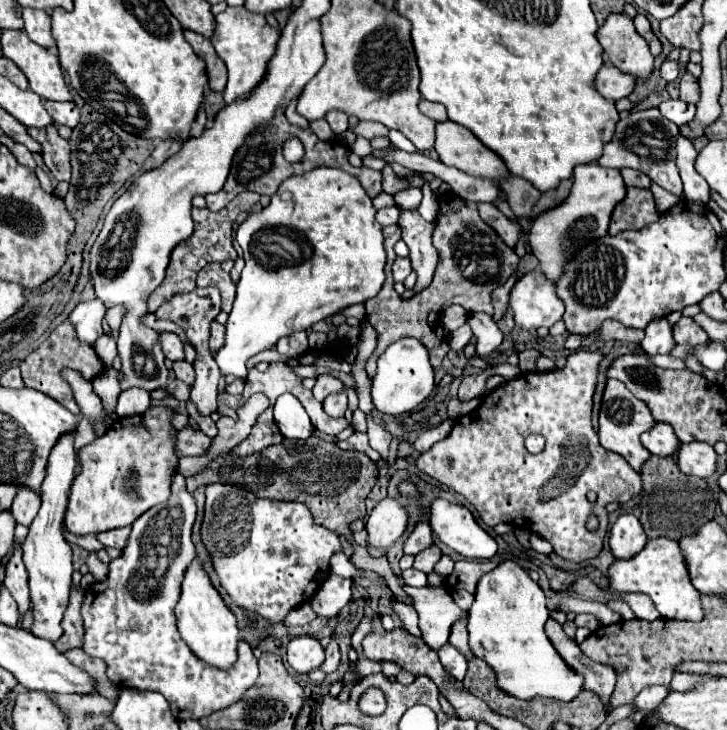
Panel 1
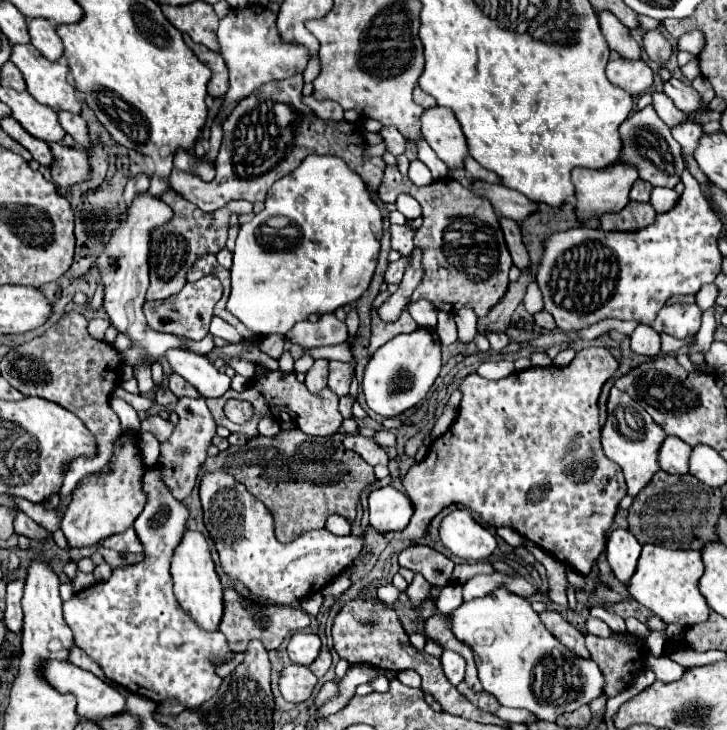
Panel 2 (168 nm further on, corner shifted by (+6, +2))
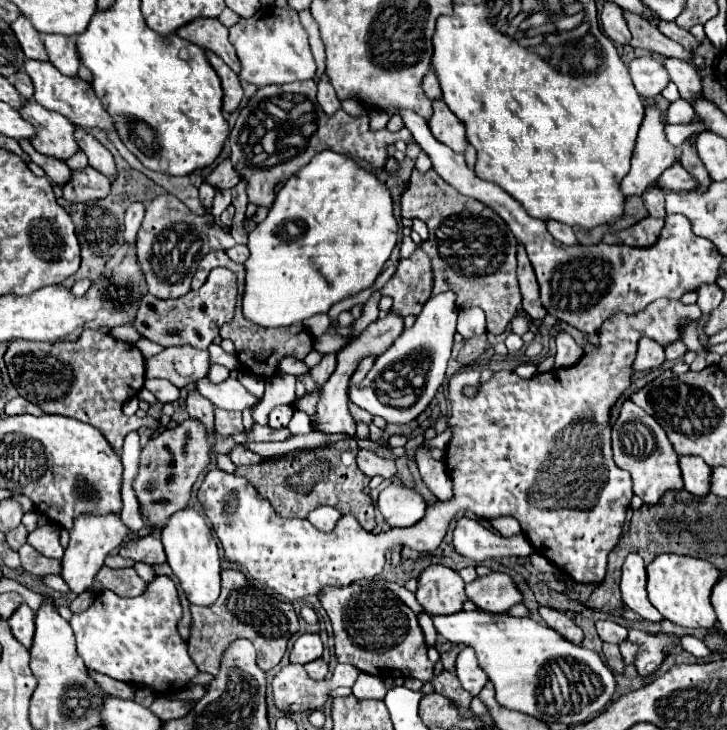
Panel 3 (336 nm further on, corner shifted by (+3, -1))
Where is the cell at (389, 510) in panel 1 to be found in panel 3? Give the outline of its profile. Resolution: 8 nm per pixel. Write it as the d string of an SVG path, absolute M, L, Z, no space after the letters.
M388 485L380 491L376 507L390 527L412 527L424 517L426 501L414 489Z

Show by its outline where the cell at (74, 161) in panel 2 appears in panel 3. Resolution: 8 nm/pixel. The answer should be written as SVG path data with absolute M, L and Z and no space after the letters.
M88 165L80 171L72 171L72 177L62 187L62 191L66 201L94 201L106 197L110 191L110 179Z

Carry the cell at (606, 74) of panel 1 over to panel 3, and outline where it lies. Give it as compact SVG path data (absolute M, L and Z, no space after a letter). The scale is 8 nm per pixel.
M652 57L632 59L628 65L628 73L630 73L630 79L632 79L636 91L646 99L662 93L662 89L670 81L670 75L666 73L664 65L654 61Z

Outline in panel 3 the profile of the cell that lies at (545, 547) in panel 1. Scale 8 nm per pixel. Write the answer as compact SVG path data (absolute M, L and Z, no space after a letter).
M490 573L466 583L468 599L484 611L508 611L522 601L522 591L506 573Z

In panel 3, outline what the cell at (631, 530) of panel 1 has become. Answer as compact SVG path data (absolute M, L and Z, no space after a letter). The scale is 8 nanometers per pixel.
M630 553L622 565L620 591L624 605L628 605L640 617L648 621L662 621L662 615L646 597L646 563L638 553Z

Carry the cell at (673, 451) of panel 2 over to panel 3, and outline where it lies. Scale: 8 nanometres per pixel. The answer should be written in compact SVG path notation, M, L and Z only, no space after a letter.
M680 455L680 471L684 489L696 497L704 497L710 491L710 467L698 455Z

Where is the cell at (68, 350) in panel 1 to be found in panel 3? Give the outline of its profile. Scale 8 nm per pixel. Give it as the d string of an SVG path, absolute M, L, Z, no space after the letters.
M84 329L76 341L62 343L36 343L12 341L4 355L8 375L16 391L38 405L44 413L68 415L72 419L96 427L116 453L122 451L126 433L146 425L136 415L126 417L122 403L134 397L144 383L144 357L136 345L116 341L110 333Z

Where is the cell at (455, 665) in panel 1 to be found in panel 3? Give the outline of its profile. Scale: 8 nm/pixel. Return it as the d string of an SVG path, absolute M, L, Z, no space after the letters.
M464 647L460 653L458 653L458 659L456 659L456 675L462 683L462 687L466 691L470 691L472 695L476 695L482 685L488 681L488 677L482 673L478 661L476 661L476 655L470 647Z

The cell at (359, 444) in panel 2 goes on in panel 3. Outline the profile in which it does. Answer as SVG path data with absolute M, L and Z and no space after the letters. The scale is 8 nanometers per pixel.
M360 449L356 455L356 461L358 461L358 467L362 469L362 473L366 473L368 477L382 475L384 479L390 479L396 475L396 463L392 459L384 459L384 457L376 455L374 451Z

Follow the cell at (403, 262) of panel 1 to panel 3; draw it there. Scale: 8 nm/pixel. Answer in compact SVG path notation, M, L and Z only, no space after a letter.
M418 247L408 259L400 259L396 273L380 289L382 295L394 299L392 311L398 315L418 315L422 305L428 301L432 289L432 269L428 255Z

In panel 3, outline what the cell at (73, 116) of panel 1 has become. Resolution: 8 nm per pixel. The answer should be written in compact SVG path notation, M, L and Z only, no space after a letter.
M76 127L74 137L76 137L76 143L80 145L80 149L88 155L88 163L90 163L96 171L100 171L100 173L104 173L106 177L112 179L114 173L116 173L112 153L110 153L92 133L88 133L88 131L82 129L82 127Z

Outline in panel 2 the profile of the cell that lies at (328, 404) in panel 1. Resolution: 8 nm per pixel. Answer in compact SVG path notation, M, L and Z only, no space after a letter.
M355 360L351 362L331 362L329 364L329 388L337 392L337 396L345 396L349 392L353 374L355 374Z

